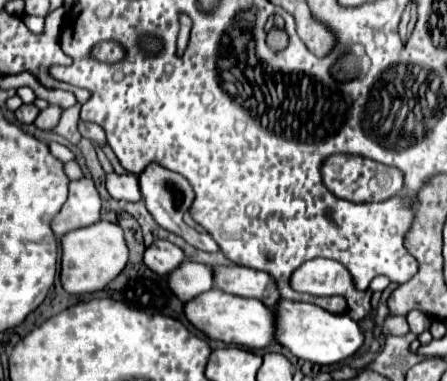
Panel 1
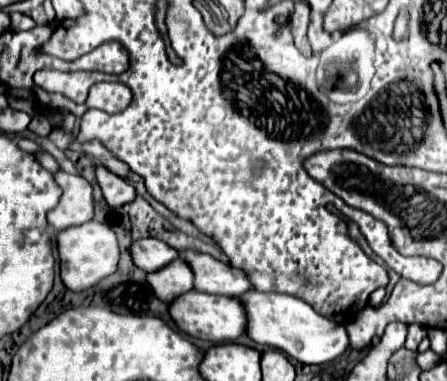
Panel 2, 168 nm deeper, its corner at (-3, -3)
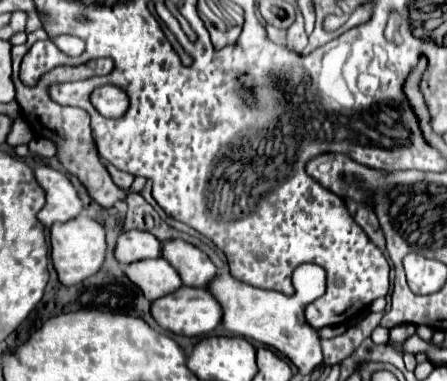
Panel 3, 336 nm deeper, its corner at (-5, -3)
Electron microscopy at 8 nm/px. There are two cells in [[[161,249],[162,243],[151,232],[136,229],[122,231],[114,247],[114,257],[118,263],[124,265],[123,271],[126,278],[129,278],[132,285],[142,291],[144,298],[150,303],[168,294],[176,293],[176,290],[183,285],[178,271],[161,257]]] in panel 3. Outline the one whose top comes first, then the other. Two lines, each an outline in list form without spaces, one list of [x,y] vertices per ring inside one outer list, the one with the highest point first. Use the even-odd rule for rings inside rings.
[[[133,229],[118,235],[114,257],[125,266],[144,258],[161,257],[161,249],[162,243],[151,232]]]
[[[144,258],[123,267],[126,278],[137,286],[151,303],[168,294],[176,293],[183,285],[178,271],[165,258]]]

